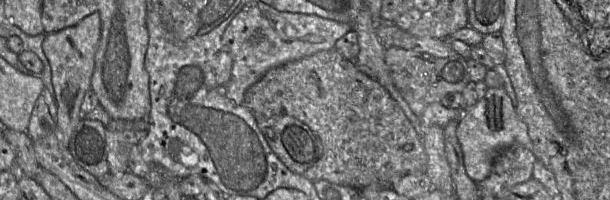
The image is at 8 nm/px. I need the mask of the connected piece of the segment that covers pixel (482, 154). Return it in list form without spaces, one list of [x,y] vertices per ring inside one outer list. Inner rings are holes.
[[[488,88],[483,98],[473,107],[465,109],[459,119],[457,138],[462,149],[466,173],[477,184],[489,176],[495,158],[506,148],[512,145],[521,145],[532,151],[532,142],[528,134],[527,125],[517,115],[515,107],[512,105],[511,99],[504,88]]]

